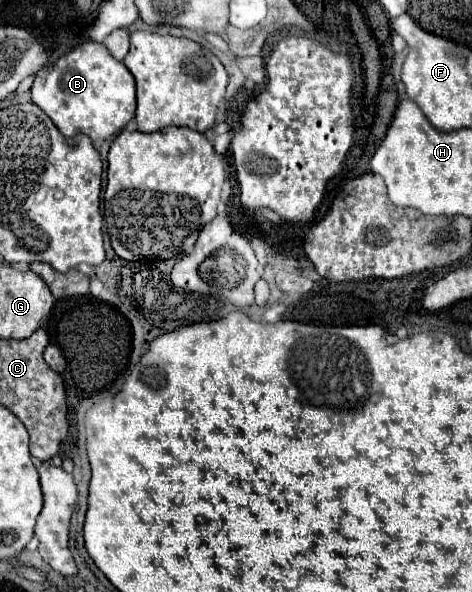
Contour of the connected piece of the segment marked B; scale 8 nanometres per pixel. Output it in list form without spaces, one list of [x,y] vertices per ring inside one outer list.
[[[79,42],[75,48],[71,48],[67,54],[59,56],[53,64],[47,64],[41,68],[35,76],[35,82],[31,86],[31,100],[55,122],[55,126],[61,130],[63,136],[71,138],[77,132],[87,134],[93,142],[107,140],[113,134],[117,136],[129,120],[135,116],[135,78],[127,70],[127,66],[119,60],[115,60],[107,48],[99,42]]]

